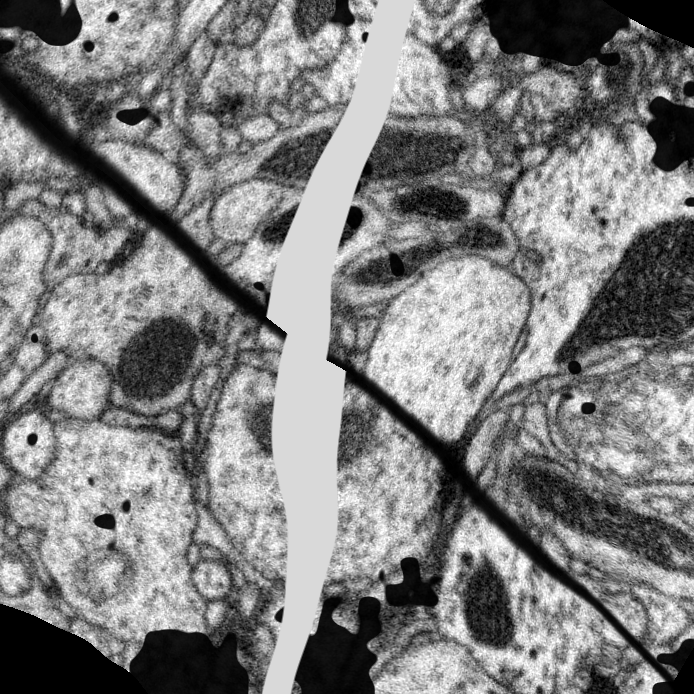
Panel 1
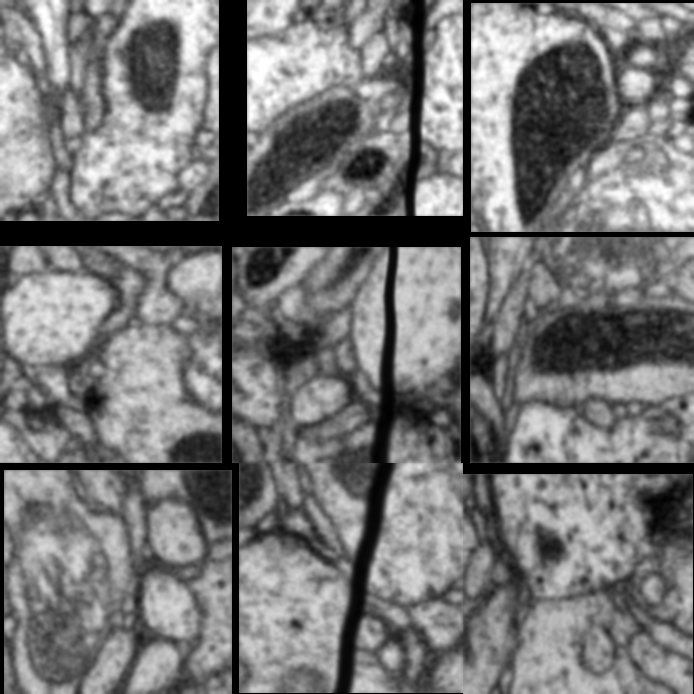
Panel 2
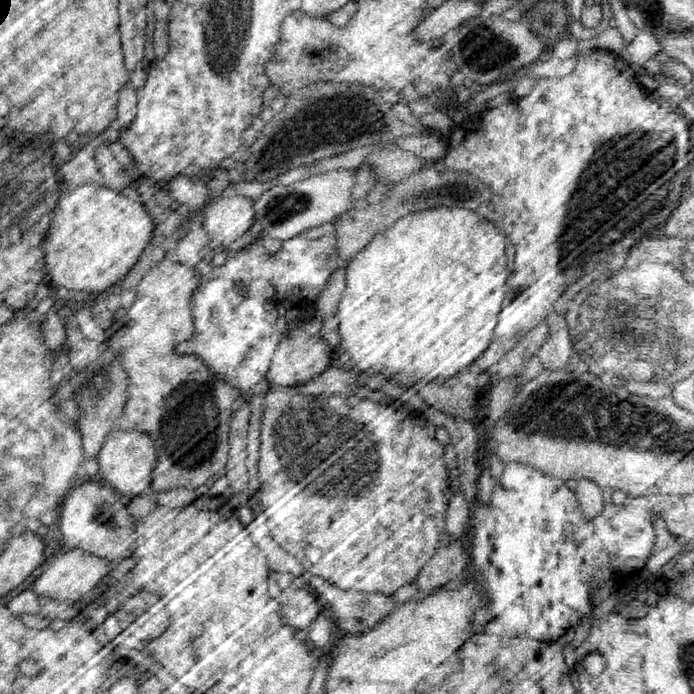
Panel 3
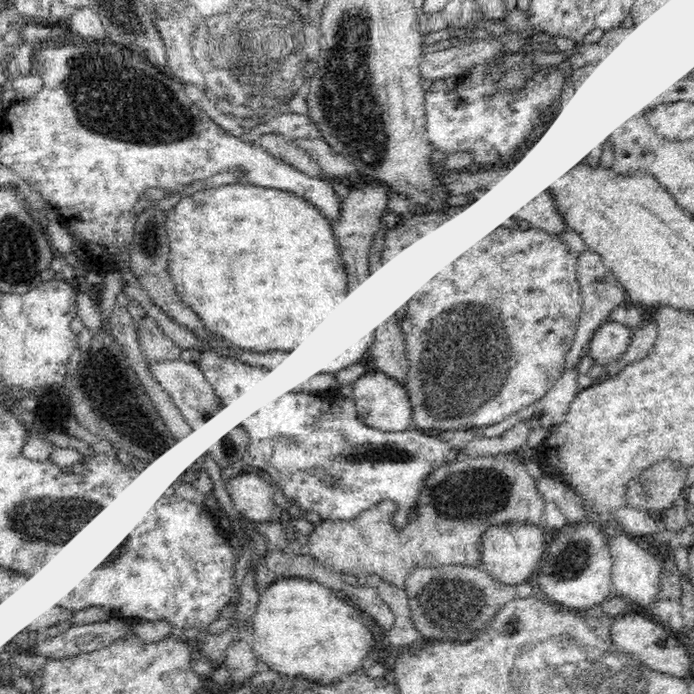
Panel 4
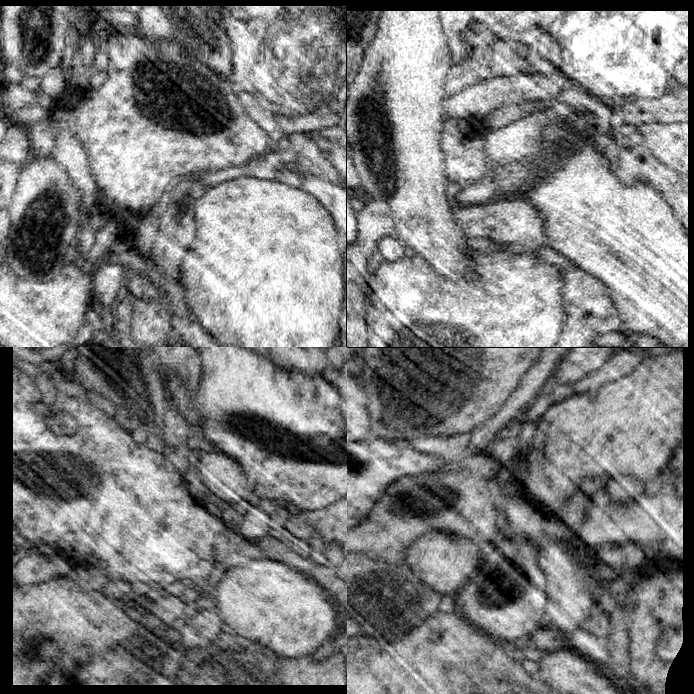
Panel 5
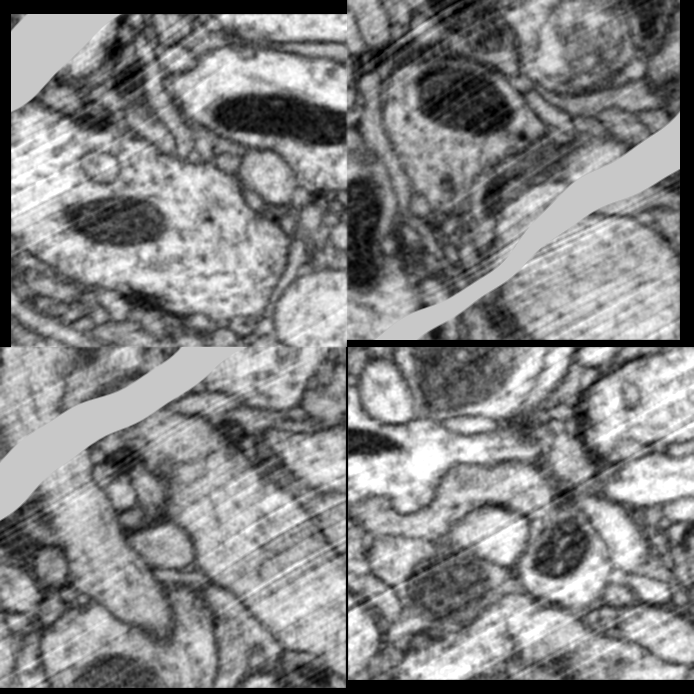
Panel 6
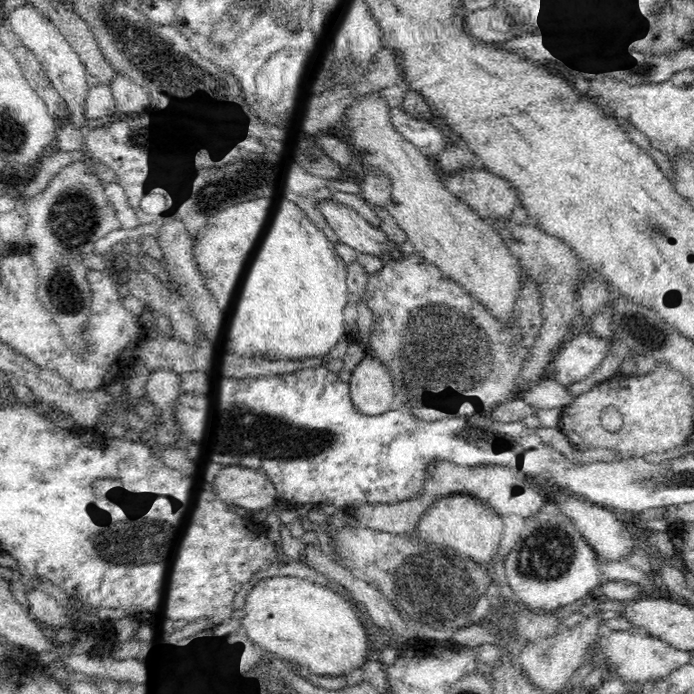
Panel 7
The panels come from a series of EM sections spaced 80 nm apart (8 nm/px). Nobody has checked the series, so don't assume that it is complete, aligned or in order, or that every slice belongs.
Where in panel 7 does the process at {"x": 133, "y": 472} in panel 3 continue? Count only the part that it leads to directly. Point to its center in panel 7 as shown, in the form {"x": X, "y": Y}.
{"x": 470, "y": 528}

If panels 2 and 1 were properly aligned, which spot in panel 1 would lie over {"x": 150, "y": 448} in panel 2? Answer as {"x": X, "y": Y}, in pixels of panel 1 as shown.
{"x": 136, "y": 313}

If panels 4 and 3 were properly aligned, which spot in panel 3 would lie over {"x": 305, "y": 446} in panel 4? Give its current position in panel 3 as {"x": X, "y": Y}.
{"x": 265, "y": 282}

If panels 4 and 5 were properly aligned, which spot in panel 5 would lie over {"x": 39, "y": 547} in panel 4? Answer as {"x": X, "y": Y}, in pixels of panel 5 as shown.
{"x": 19, "y": 495}

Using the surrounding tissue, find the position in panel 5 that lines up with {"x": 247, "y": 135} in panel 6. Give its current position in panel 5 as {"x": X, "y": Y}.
{"x": 206, "y": 436}

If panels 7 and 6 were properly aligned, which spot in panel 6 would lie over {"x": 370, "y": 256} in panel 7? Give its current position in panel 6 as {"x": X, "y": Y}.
{"x": 39, "y": 622}

